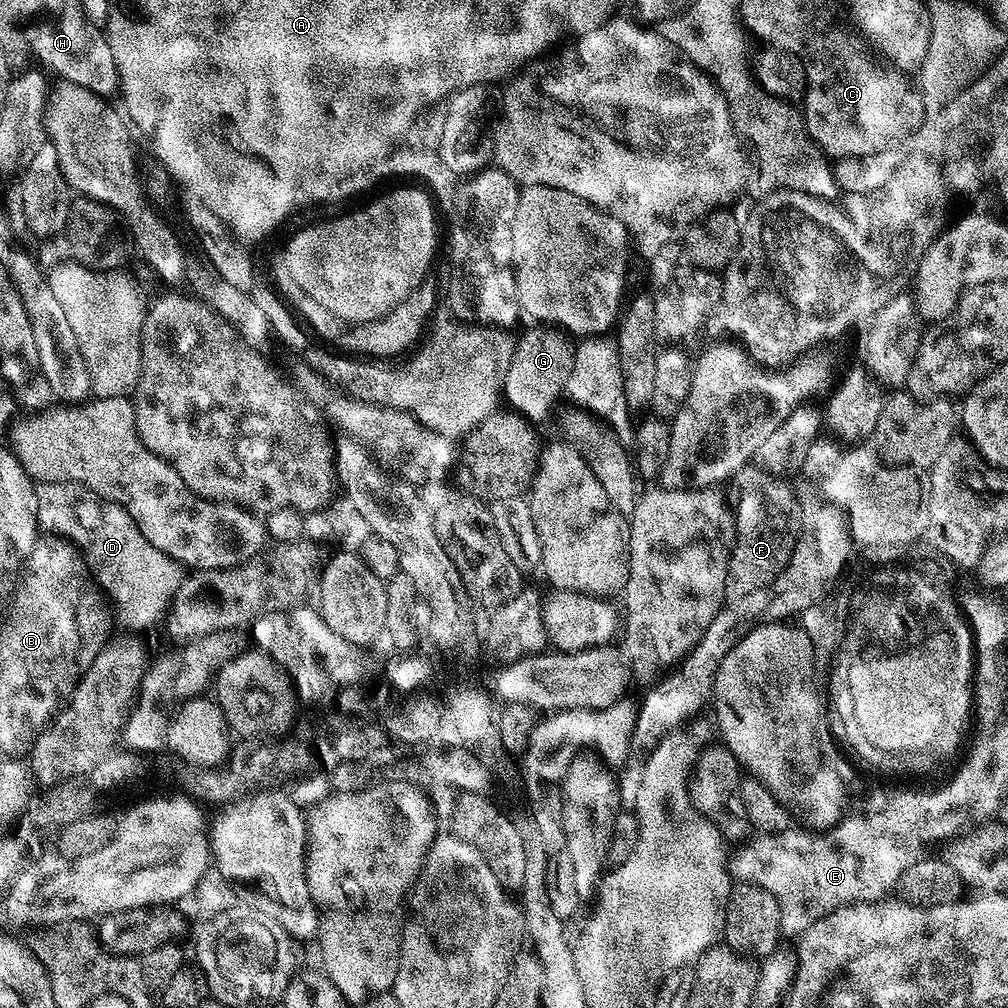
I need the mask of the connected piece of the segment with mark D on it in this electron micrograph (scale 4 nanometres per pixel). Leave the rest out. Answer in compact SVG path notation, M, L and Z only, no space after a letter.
M40 484L36 489L36 497L41 529L51 530L55 535L75 545L83 556L85 565L94 573L95 583L103 589L107 599L114 605L115 619L124 630L132 634L139 633L139 628L150 627L160 615L161 619L171 609L174 601L181 595L181 565L154 546L150 546L150 542L142 538L138 526L134 526L130 514L126 514L124 508L119 504L109 504L101 500L81 484Z

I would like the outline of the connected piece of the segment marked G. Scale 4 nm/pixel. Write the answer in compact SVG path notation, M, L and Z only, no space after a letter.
M540 330L537 336L519 337L504 379L503 399L511 411L529 422L544 420L565 395L572 369L573 343L560 330Z

